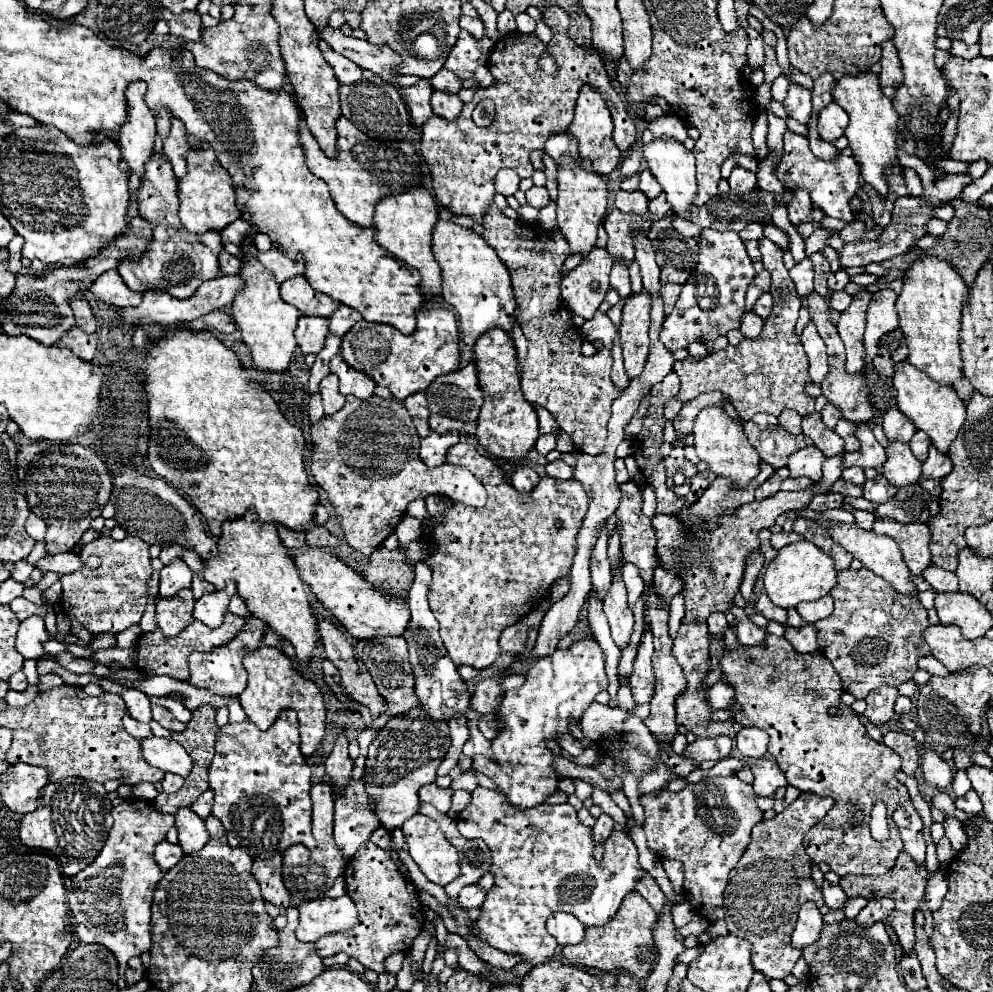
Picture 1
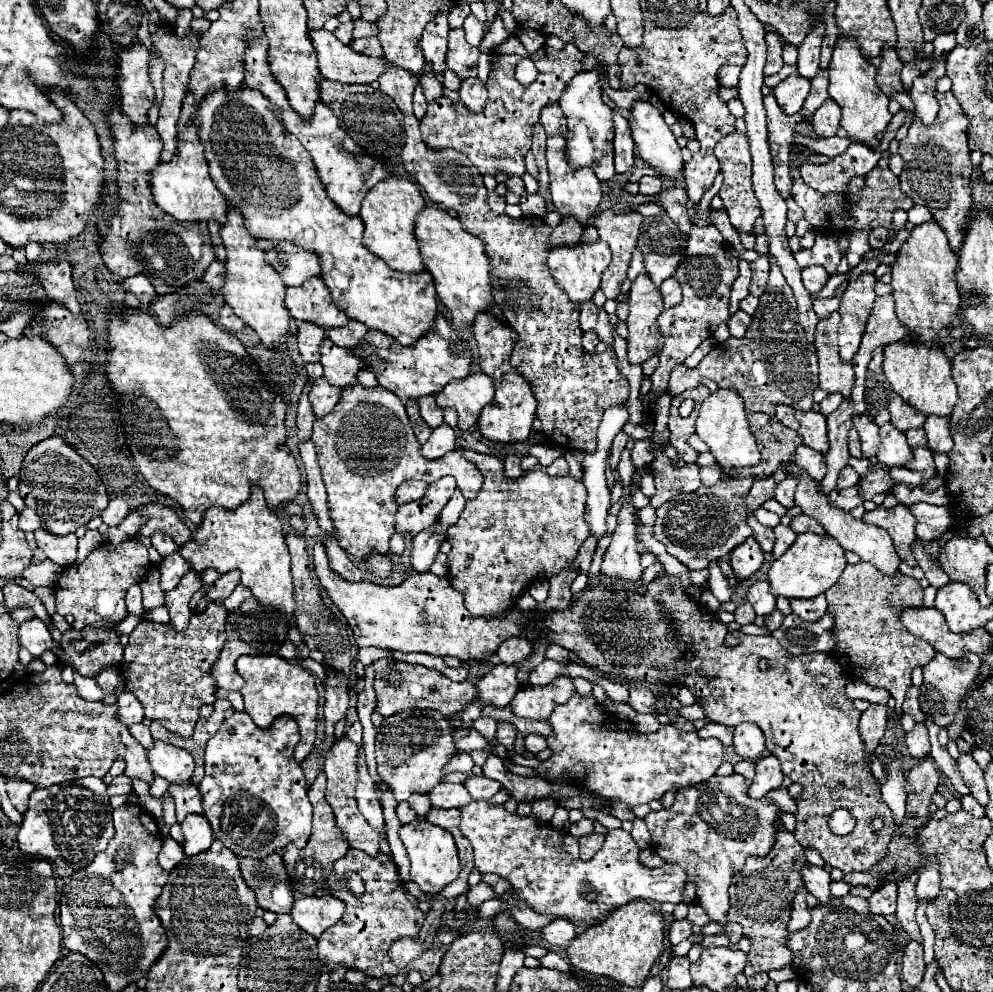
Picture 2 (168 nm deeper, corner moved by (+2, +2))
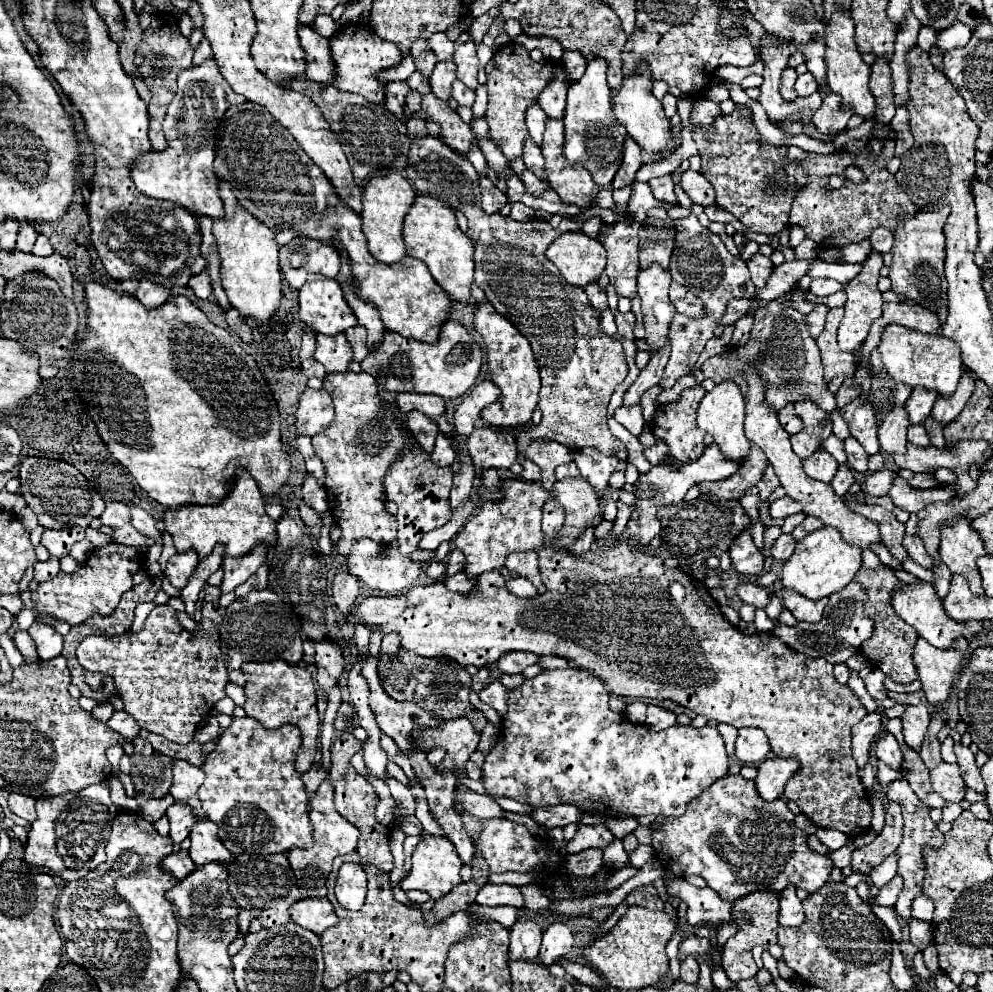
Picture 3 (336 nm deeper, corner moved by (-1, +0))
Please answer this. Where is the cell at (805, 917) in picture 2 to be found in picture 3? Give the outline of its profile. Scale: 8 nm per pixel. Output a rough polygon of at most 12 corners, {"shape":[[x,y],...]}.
{"shape":[[795,885],[779,897],[779,923],[793,927],[803,923],[803,907]]}

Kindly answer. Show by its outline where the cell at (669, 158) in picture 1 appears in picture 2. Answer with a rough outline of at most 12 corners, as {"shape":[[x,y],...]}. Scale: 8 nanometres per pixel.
{"shape":[[648,101],[632,107],[638,155],[664,177],[684,171],[682,149]]}

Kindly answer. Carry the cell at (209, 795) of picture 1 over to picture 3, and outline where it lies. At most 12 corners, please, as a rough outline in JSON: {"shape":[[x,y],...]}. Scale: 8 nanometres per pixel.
{"shape":[[175,803],[167,809],[169,837],[175,843],[187,839],[195,817],[191,807]]}

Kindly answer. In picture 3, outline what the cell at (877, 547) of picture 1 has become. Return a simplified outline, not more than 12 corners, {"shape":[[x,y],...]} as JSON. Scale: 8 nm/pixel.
{"shape":[[743,369],[745,435],[805,515],[869,549],[879,529],[857,515],[829,485],[811,479],[791,449],[765,383]]}

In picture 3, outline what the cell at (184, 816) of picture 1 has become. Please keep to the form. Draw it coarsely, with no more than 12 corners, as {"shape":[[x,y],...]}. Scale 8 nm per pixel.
{"shape":[[211,821],[191,829],[189,855],[195,865],[229,865],[225,849]]}

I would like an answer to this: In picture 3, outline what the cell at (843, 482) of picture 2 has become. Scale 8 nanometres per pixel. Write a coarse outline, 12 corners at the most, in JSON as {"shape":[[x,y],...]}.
{"shape":[[839,465],[831,481],[835,495],[843,497],[855,477],[851,467]]}

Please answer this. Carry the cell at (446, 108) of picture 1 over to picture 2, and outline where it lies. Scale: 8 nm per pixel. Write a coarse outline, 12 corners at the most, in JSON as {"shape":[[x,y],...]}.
{"shape":[[420,73],[426,101],[442,97],[442,85],[434,73]]}

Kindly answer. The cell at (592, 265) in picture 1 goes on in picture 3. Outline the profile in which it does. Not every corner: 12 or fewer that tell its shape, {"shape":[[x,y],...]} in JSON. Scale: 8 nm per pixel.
{"shape":[[567,231],[545,255],[567,283],[585,287],[605,271],[607,251]]}

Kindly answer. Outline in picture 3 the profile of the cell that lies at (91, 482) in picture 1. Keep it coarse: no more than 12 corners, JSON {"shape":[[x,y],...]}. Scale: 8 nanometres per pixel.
{"shape":[[25,457],[21,495],[45,529],[89,527],[105,501],[71,463]]}

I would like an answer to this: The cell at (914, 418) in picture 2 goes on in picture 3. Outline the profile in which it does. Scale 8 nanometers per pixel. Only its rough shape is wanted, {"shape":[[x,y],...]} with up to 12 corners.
{"shape":[[915,387],[905,403],[909,421],[931,415],[937,391]]}

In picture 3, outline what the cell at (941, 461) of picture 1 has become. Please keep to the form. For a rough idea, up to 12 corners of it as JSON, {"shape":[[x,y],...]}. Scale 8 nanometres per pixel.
{"shape":[[963,373],[951,395],[937,397],[931,415],[943,425],[961,413],[975,389],[973,373]]}

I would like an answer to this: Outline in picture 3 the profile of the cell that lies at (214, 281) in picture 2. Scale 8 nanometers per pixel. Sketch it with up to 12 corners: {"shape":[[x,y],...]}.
{"shape":[[209,271],[193,275],[187,285],[197,299],[213,297]]}

